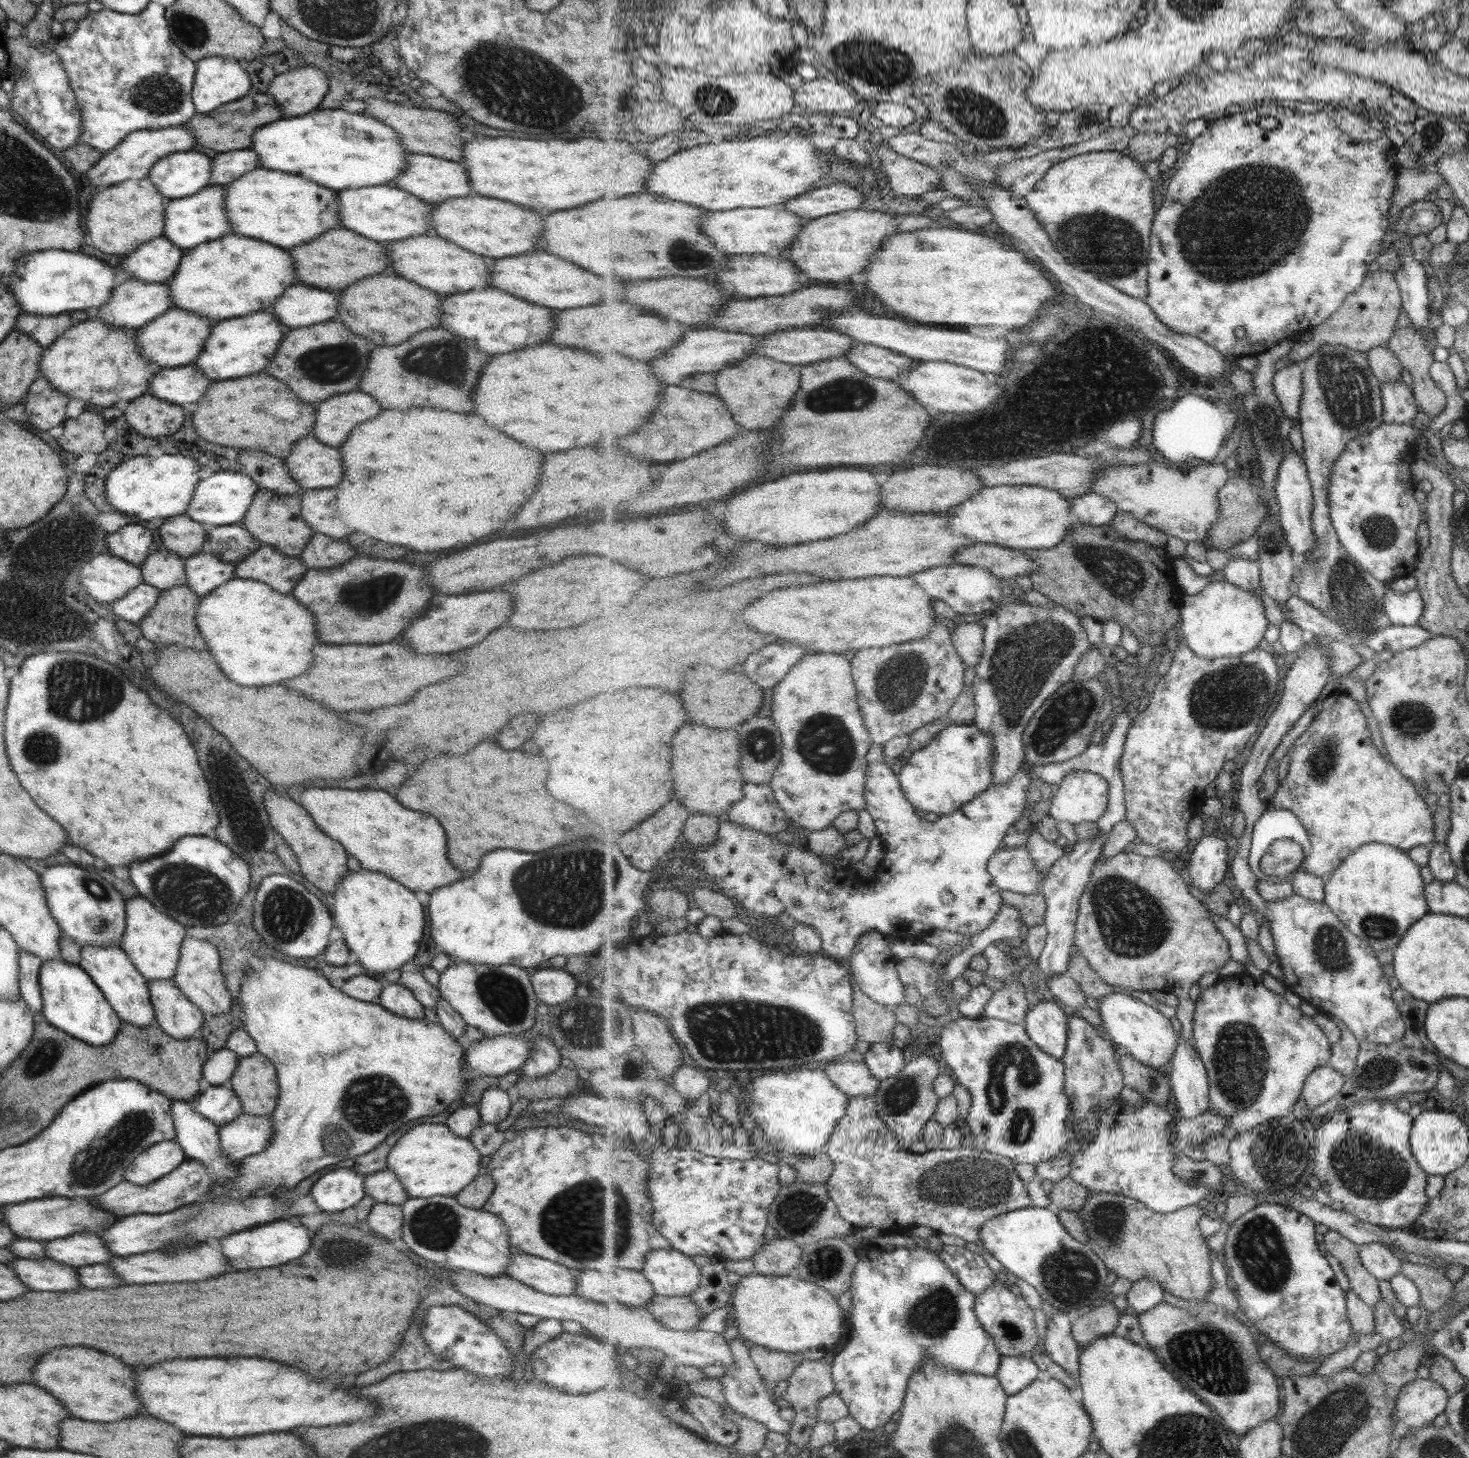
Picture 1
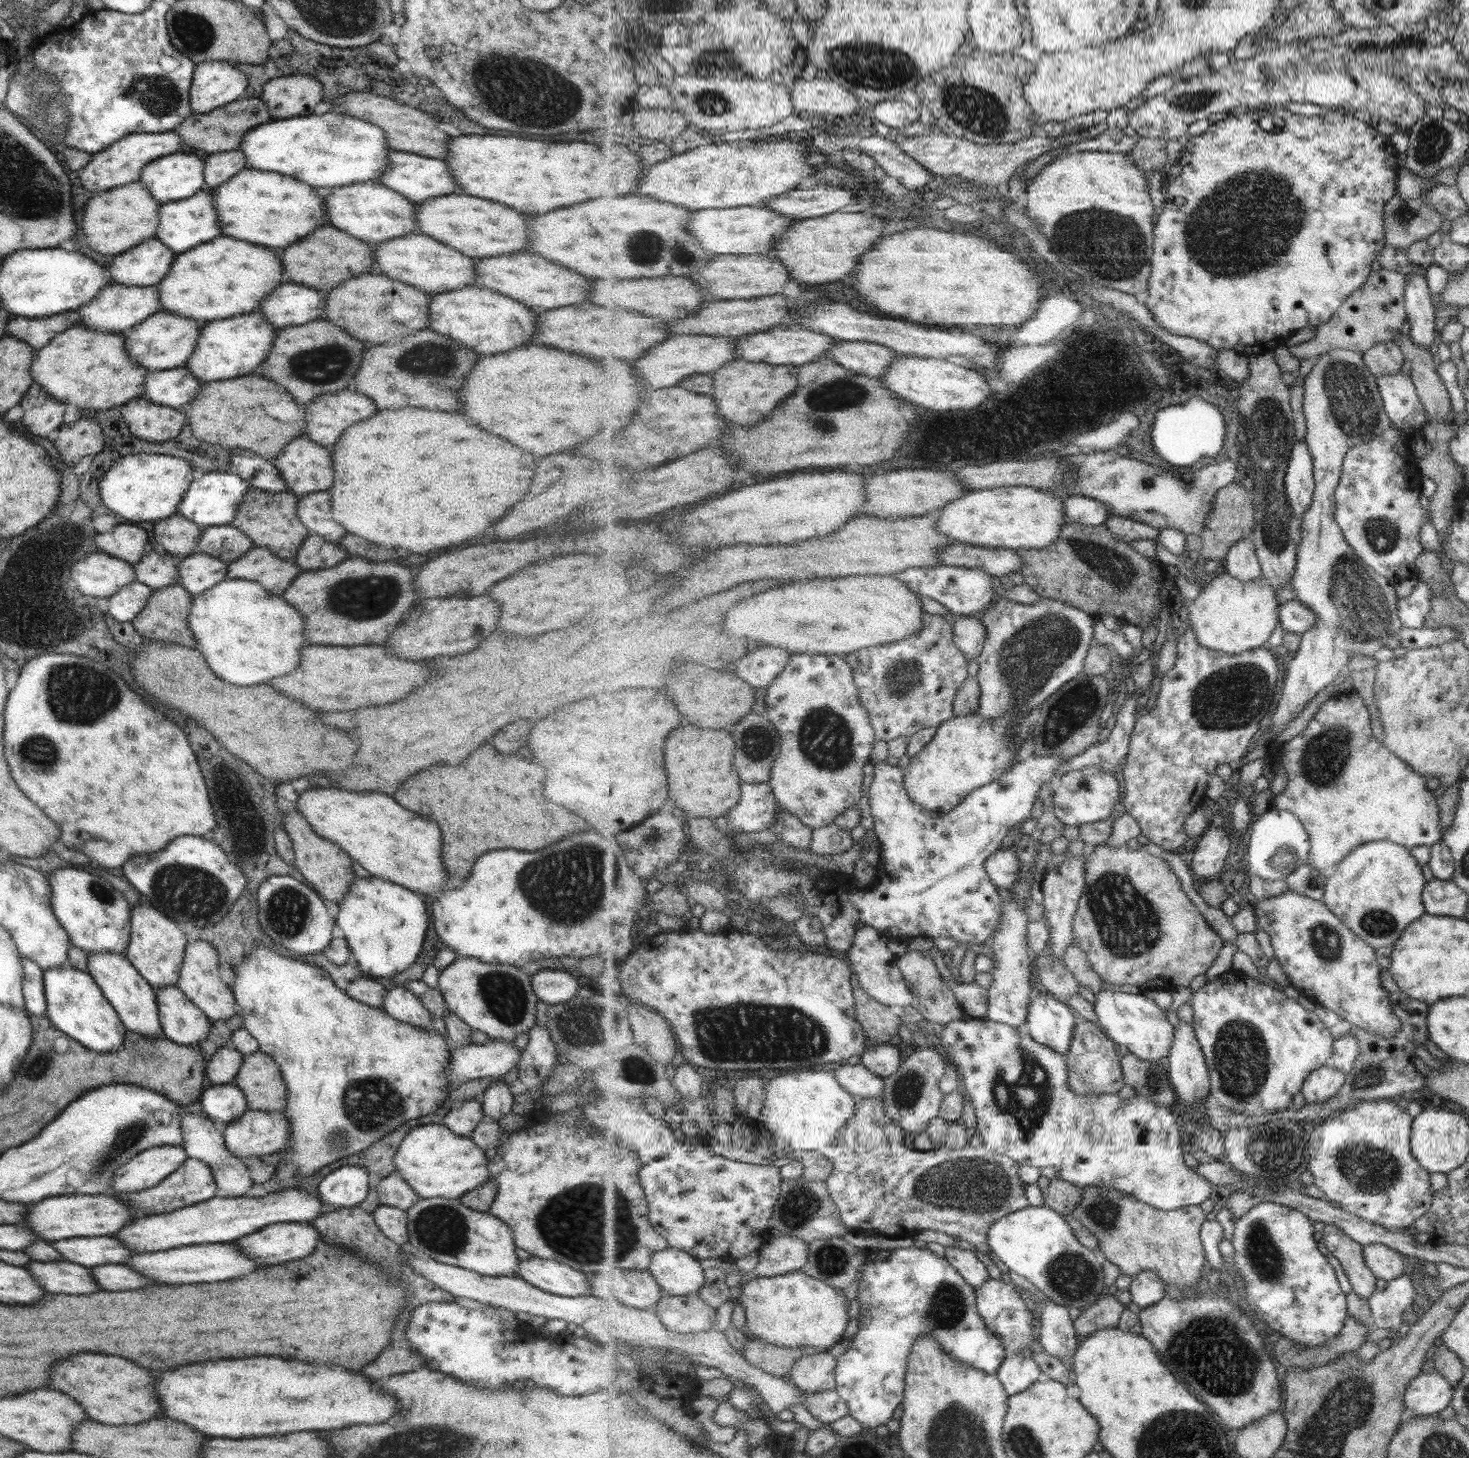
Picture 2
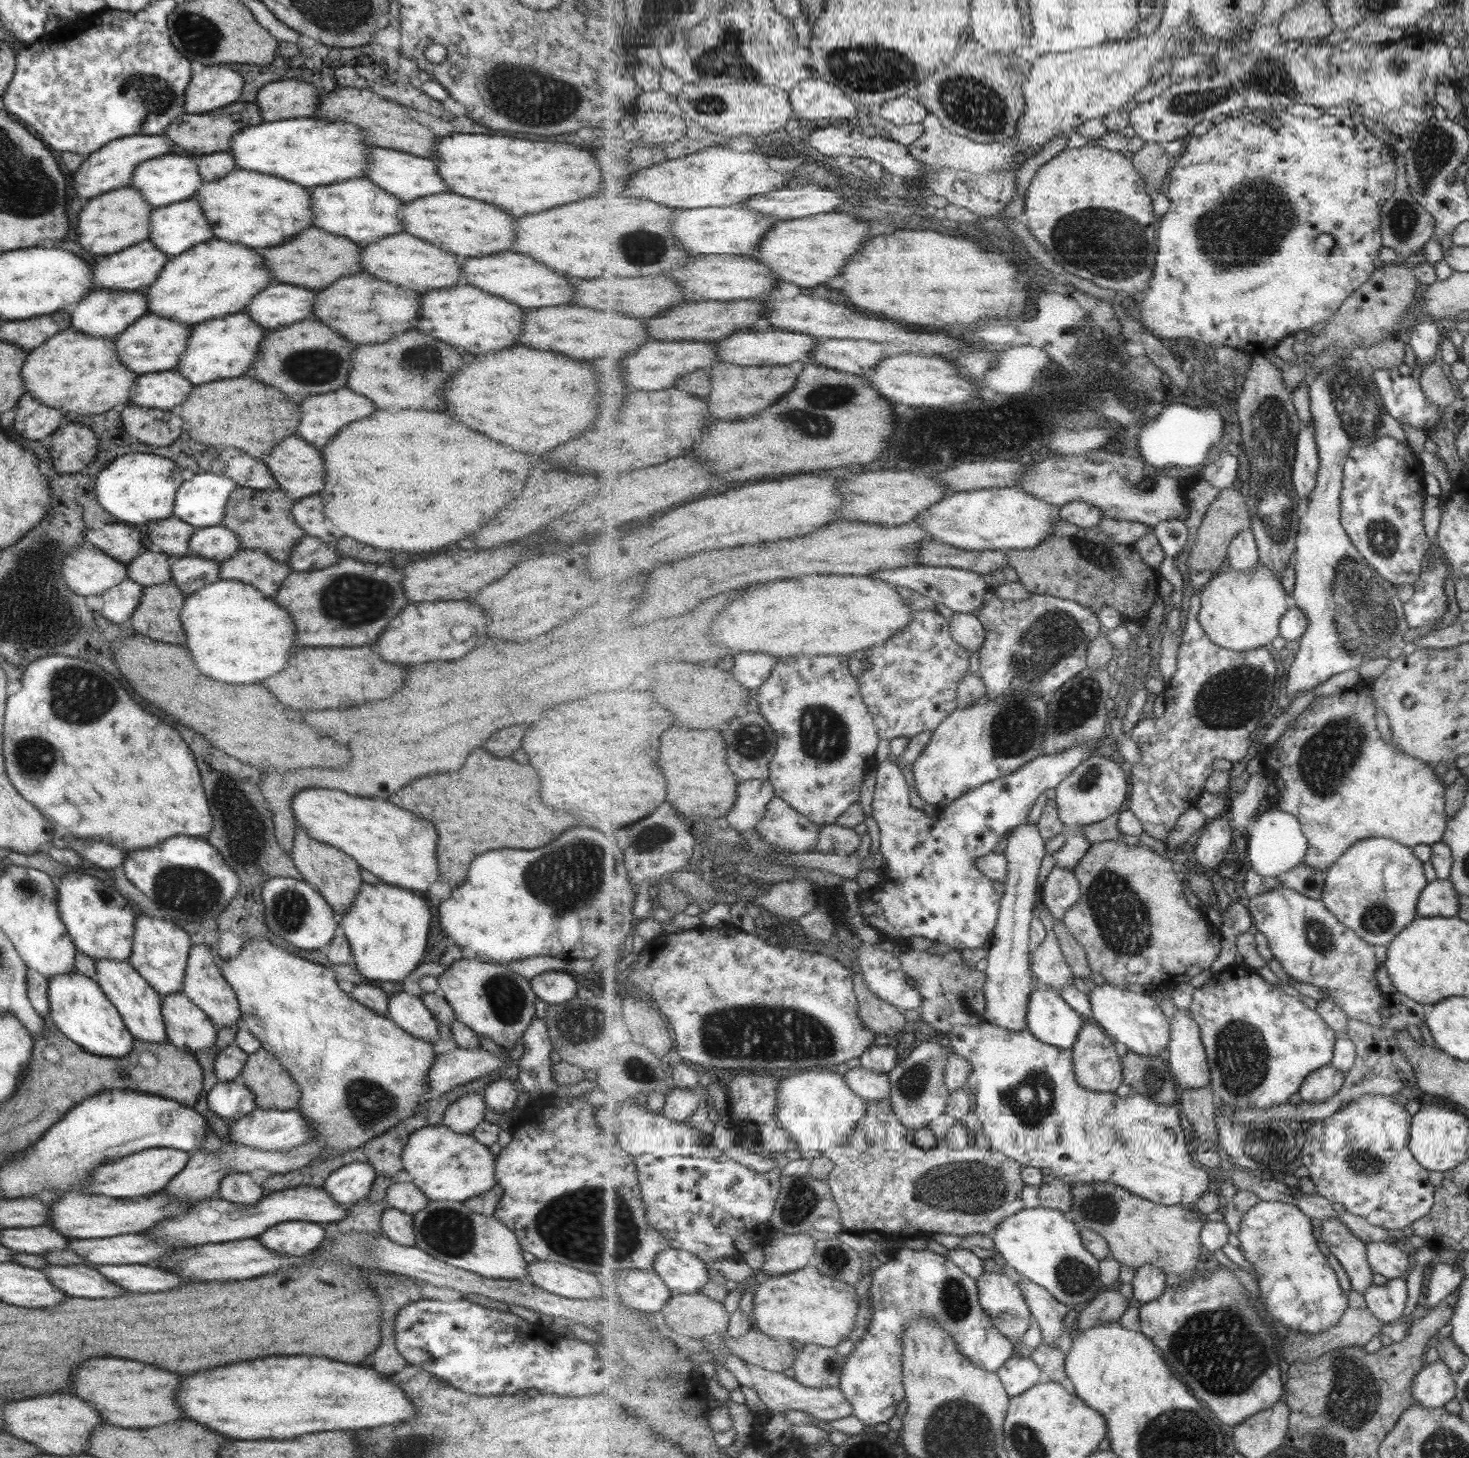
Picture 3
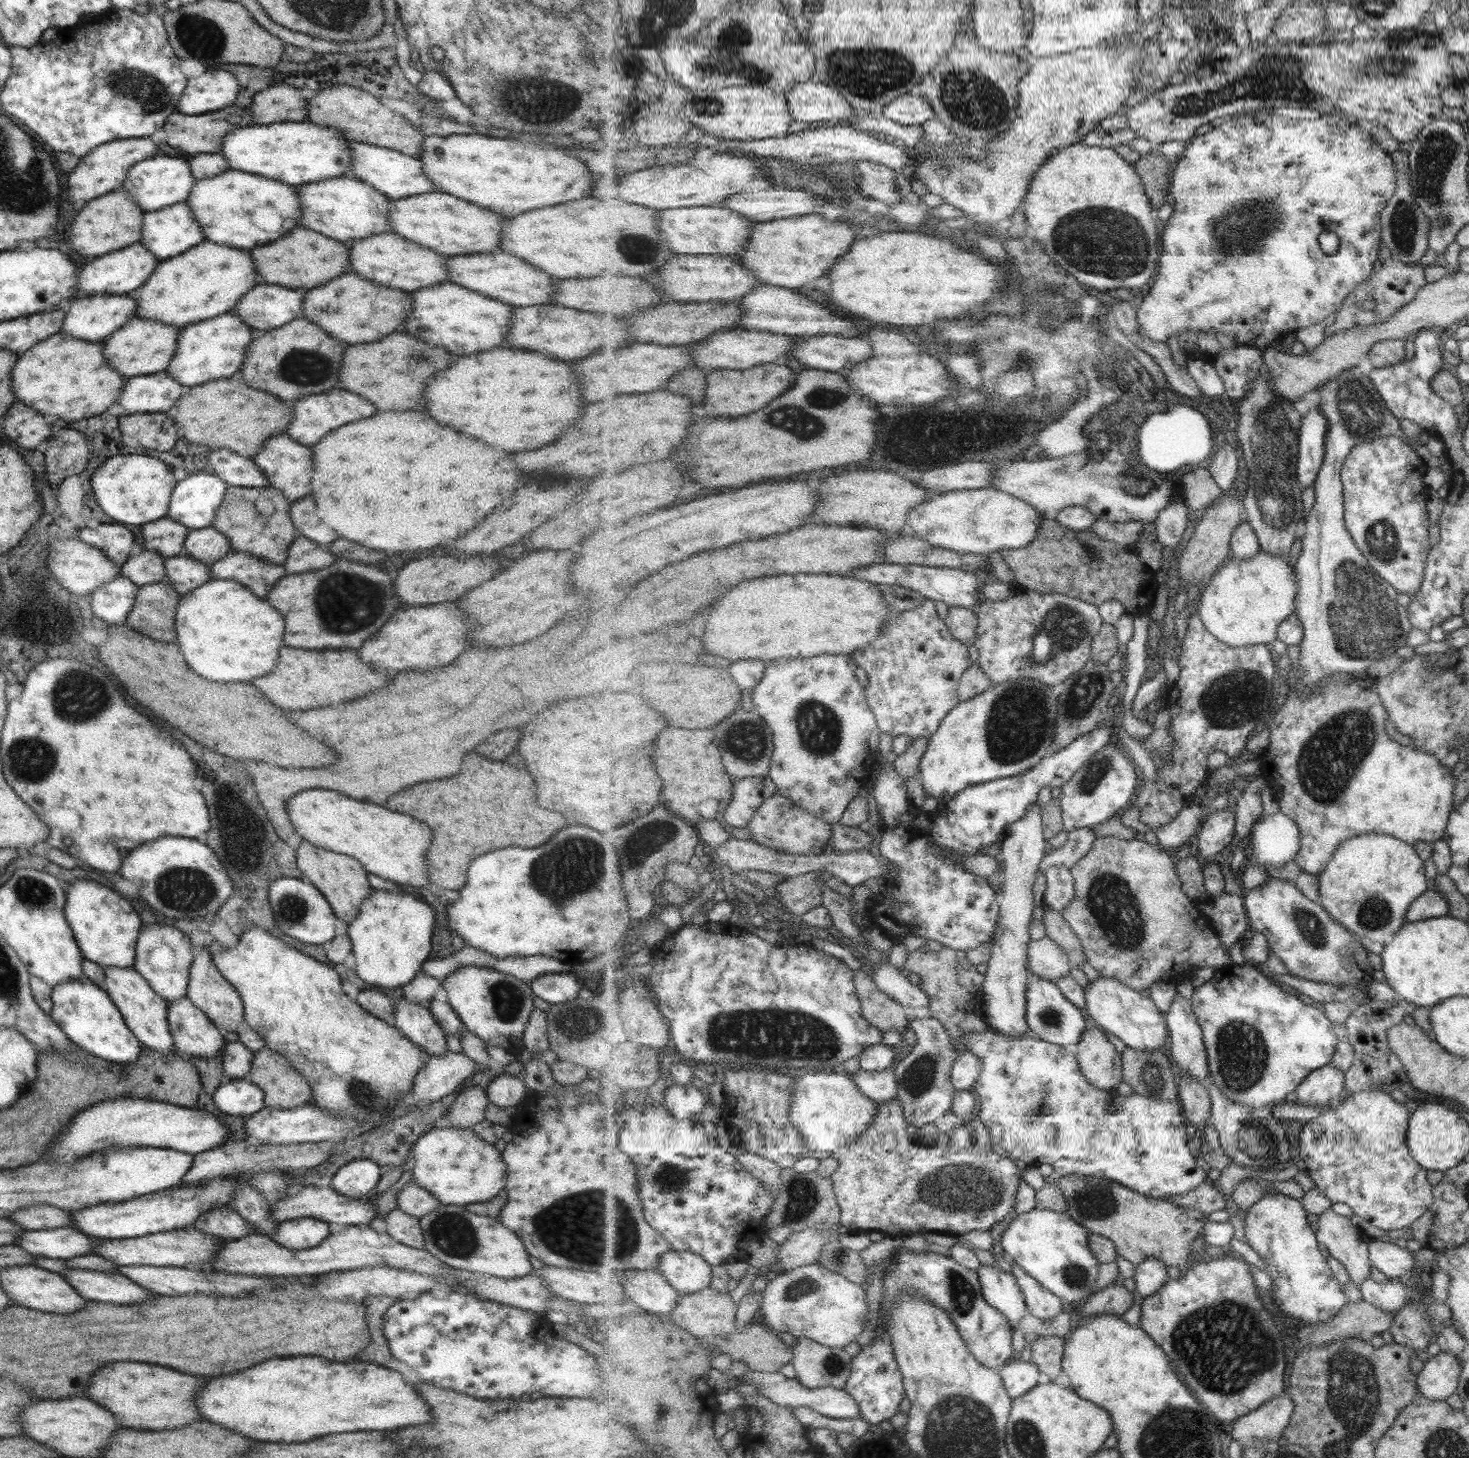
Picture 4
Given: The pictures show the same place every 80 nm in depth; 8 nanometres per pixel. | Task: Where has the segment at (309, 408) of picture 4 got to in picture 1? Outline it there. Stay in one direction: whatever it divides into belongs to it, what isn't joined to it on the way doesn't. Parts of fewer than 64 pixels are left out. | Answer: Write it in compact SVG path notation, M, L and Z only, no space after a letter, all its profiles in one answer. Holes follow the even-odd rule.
M363 392L333 395L315 406L315 438L333 448L343 444L351 428L379 414L377 402Z

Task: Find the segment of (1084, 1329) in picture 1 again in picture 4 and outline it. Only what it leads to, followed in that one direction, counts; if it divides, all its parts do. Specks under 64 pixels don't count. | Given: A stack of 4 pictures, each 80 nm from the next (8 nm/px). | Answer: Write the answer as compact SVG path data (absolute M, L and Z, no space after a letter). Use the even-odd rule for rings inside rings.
M1114 1283L1090 1295L1081 1305L1081 1314L1084 1318L1098 1314L1123 1316L1134 1305L1133 1302L1133 1294L1122 1284Z

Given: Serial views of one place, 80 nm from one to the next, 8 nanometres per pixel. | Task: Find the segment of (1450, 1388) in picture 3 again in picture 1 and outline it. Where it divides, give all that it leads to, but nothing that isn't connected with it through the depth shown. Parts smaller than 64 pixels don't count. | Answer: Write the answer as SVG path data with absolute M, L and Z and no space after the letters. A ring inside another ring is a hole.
M1429 1377L1415 1378L1403 1386L1394 1412L1395 1438L1417 1430L1445 1411L1449 1396L1440 1384Z

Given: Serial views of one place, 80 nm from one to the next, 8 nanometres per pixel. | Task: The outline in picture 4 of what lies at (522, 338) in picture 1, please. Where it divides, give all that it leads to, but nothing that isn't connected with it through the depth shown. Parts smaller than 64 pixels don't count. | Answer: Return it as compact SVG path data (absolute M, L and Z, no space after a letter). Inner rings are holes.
M447 281L439 286L411 292L411 300L413 304L411 314L405 320L405 332L419 340L443 346L447 352L457 356L469 356L505 344L513 309L508 304L485 298L477 292Z

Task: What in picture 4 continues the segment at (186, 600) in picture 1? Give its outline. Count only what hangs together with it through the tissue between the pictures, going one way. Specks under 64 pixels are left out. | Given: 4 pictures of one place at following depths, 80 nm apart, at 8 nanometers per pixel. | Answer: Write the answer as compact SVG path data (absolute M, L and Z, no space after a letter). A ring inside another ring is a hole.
M168 582L146 584L138 587L131 611L127 615L126 622L135 634L148 636L156 641L176 642L175 635L175 611L179 603L180 594L173 590Z

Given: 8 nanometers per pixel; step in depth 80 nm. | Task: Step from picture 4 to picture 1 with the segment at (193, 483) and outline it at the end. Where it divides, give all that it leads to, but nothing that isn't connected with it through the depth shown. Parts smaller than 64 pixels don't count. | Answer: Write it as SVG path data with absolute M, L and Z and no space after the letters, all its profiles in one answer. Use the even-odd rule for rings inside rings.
M217 472L213 476L201 476L201 482L196 484L193 496L188 502L185 516L204 527L237 525L246 515L257 489L257 483L241 472Z

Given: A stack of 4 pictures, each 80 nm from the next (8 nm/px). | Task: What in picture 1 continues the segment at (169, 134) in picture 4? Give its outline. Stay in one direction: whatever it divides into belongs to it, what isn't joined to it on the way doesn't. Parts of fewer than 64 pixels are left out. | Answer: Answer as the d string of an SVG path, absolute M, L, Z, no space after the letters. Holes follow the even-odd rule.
M266 93L255 94L248 97L245 95L239 100L222 104L211 112L204 115L195 113L193 118L187 121L185 127L187 132L195 138L195 143L202 145L203 148L211 149L215 152L225 153L231 150L244 150L251 147L251 137L255 135L255 131L265 124L273 123L283 118L280 108L274 98ZM203 116L203 120L201 120Z

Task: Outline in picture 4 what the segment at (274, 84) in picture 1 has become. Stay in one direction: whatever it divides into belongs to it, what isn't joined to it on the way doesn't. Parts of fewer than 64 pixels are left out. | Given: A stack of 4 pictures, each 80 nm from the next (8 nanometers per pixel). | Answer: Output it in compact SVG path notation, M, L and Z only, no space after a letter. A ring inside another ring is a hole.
M277 84L256 92L250 106L253 122L257 122L257 125L302 122L306 118L308 100L301 95L298 88Z

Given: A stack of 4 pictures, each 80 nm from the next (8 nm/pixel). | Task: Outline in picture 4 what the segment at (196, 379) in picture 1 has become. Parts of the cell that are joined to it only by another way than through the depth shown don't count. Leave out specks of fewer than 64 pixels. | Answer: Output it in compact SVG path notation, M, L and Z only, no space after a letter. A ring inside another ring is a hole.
M165 371L156 372L143 376L127 377L124 381L119 399L115 403L123 408L120 415L128 415L129 413L165 413L175 402L177 398L183 394L185 387L174 378L171 378Z

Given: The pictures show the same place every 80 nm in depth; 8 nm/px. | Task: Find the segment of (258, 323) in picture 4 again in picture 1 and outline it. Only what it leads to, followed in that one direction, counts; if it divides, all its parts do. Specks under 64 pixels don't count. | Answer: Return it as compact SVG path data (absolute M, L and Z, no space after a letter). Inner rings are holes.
M291 286L273 304L277 320L286 329L303 328L333 320L337 316L337 296L311 286Z

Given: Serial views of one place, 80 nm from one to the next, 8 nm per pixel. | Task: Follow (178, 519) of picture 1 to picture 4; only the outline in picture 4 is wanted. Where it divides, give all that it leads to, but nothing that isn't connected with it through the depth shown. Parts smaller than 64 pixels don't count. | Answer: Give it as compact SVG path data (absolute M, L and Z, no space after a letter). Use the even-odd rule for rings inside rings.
M165 516L141 526L144 550L157 552L162 558L181 556L189 529Z

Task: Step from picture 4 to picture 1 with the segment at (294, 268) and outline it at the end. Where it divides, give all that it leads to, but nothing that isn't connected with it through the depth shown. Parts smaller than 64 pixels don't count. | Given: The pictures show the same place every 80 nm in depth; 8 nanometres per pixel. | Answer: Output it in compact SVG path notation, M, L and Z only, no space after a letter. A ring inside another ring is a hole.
M346 228L327 230L317 240L303 244L299 248L289 250L293 262L295 262L295 274L297 280L315 288L323 288L329 292L339 292L347 288L347 284L355 284L355 280L361 280L363 276L383 274L391 272L391 264L385 254L386 246L375 244L375 241L359 236L356 232Z

